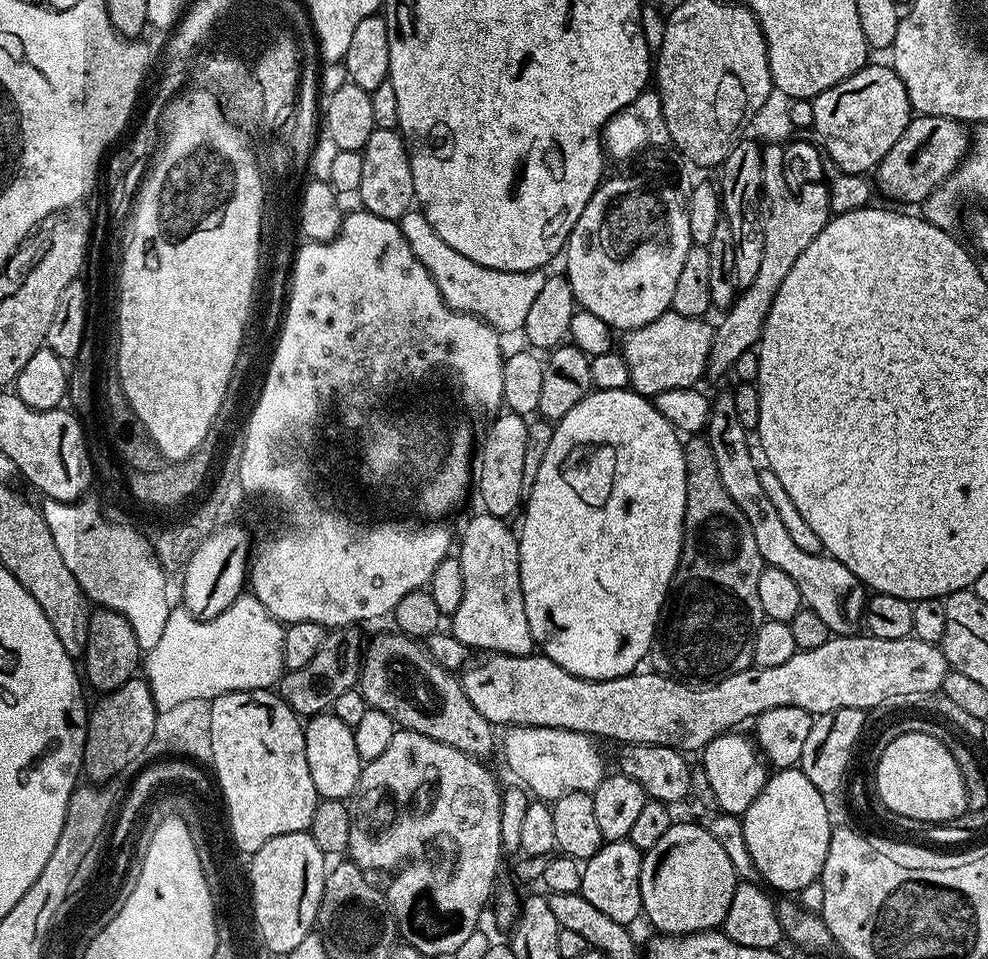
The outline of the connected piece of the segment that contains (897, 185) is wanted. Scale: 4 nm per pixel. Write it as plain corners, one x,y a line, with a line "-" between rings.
913,115
902,138
890,146
886,158
874,169
874,184
884,196
901,200
904,204
923,205
932,192
936,192
954,174
954,170
968,155
970,132
961,121
941,116

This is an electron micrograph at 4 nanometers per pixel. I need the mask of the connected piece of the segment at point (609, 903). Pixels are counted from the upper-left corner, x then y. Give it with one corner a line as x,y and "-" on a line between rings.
609,840
598,850
598,854
583,861
582,886
580,895
602,910
614,922
625,926
632,926
636,919
641,919
644,907
642,906
642,862
644,853
639,852
629,840

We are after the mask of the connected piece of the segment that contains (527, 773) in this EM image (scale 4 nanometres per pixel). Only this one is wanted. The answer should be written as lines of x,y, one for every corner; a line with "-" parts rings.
509,727
502,736
502,752
508,768
537,801
555,802
571,792
593,793
606,775
604,756
593,737
561,728

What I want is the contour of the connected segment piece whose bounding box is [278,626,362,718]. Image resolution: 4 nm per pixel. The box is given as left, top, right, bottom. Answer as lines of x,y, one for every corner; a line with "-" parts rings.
355,627
337,628
324,637
322,647
302,670
285,671
278,681
278,694
301,718
311,718
329,711
332,703
346,690
357,687
360,679
362,640

